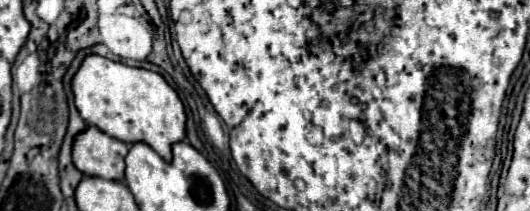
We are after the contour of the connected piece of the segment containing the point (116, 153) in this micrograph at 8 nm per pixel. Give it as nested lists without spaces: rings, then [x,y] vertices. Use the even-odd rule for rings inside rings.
[[[86,126],[74,136],[72,162],[82,174],[100,176],[106,180],[122,180],[124,156],[128,154],[128,148],[130,144],[104,134],[96,126]]]

